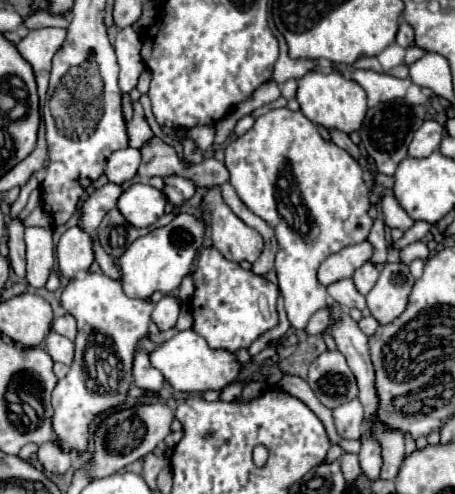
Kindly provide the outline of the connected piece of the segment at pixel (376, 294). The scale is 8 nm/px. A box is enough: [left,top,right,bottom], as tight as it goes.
[366,263,414,323]

